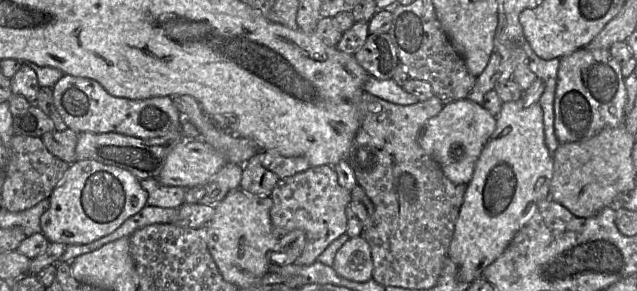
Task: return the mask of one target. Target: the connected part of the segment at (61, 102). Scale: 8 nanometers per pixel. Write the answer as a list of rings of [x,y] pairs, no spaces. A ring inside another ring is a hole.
[[[64,74],[52,87],[54,105],[76,133],[115,132],[138,138],[154,138],[181,131],[180,112],[170,96],[128,99],[109,94],[96,80]]]

